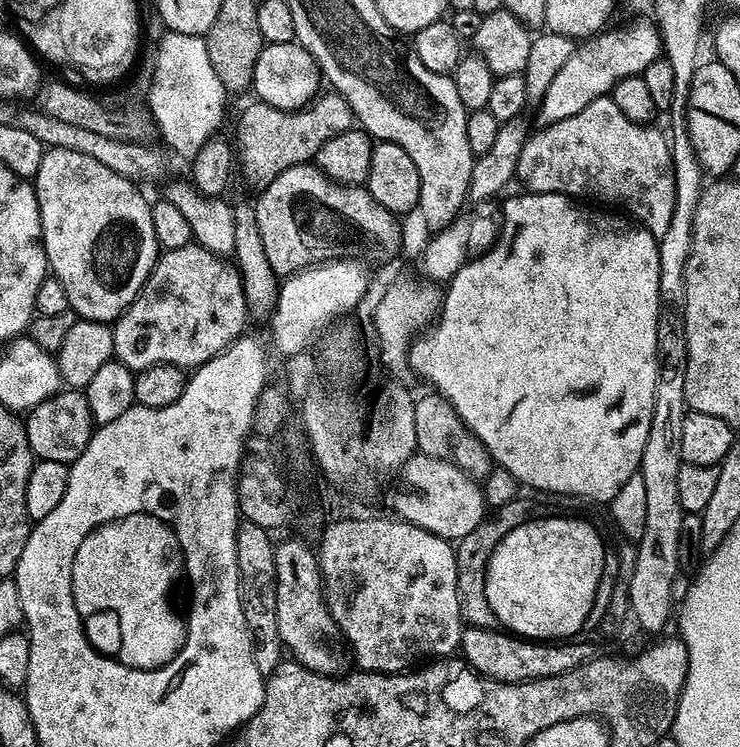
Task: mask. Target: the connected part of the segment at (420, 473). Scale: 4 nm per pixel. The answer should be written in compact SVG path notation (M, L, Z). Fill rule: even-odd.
M423 454L411 456L398 469L396 485L392 488L392 508L407 524L430 530L438 538L457 542L466 537L486 517L486 505L481 485L458 466L442 458Z

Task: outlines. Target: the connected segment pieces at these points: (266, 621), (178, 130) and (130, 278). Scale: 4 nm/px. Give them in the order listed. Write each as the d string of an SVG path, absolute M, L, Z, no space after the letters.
M247 522L241 523L236 535L244 625L248 627L248 633L252 636L254 666L258 666L258 674L262 674L265 678L271 676L273 670L282 662L282 655L280 656L282 645L276 613L276 571L274 570L276 544L268 536L271 536L269 529Z
M165 31L154 49L157 52L157 70L152 88L146 93L146 107L152 113L158 132L164 135L163 143L173 153L176 151L185 158L194 157L219 129L216 127L224 116L224 87L222 82L218 82L218 74L214 74L204 36Z
M48 148L34 177L38 210L42 222L44 253L51 275L62 282L71 311L82 320L115 321L140 294L148 275L156 264L158 245L154 238L154 225L150 223L152 209L149 197L144 197L131 180L114 174L110 166L102 166L78 150Z

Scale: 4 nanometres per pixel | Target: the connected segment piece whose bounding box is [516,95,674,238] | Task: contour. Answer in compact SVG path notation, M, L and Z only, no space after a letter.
M611 95L600 96L584 109L578 110L578 114L562 118L562 122L543 125L537 136L536 133L529 135L518 158L516 180L524 183L528 192L557 192L584 202L601 200L604 203L601 205L623 210L629 217L632 215L639 227L658 238L666 234L670 218L674 215L674 170L672 155L668 149L669 137L652 127L656 126L651 123L630 122L630 118L626 118L626 114L622 114L622 110L614 106Z

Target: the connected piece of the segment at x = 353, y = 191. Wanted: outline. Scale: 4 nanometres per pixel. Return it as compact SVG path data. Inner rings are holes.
M315 163L282 170L282 174L278 174L278 178L274 178L274 182L270 182L270 186L262 189L257 196L260 197L254 200L254 207L260 245L270 266L281 278L291 276L293 272L308 268L311 264L341 258L392 256L400 248L400 224L394 213L386 210L386 206L378 206L367 187L336 183L328 179Z

